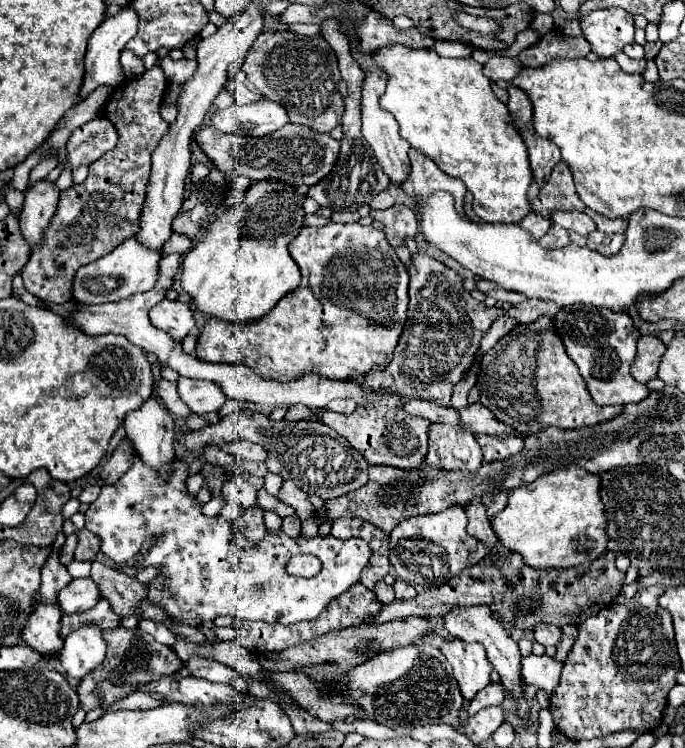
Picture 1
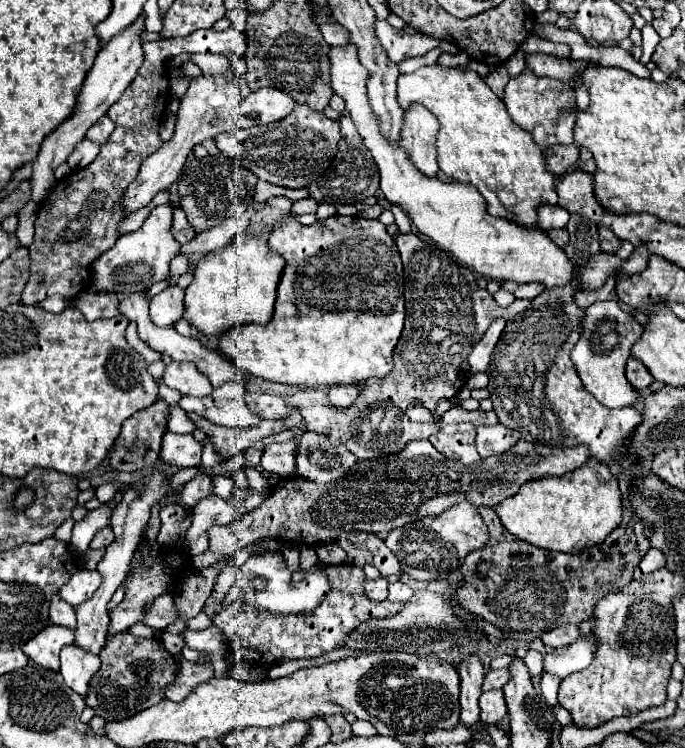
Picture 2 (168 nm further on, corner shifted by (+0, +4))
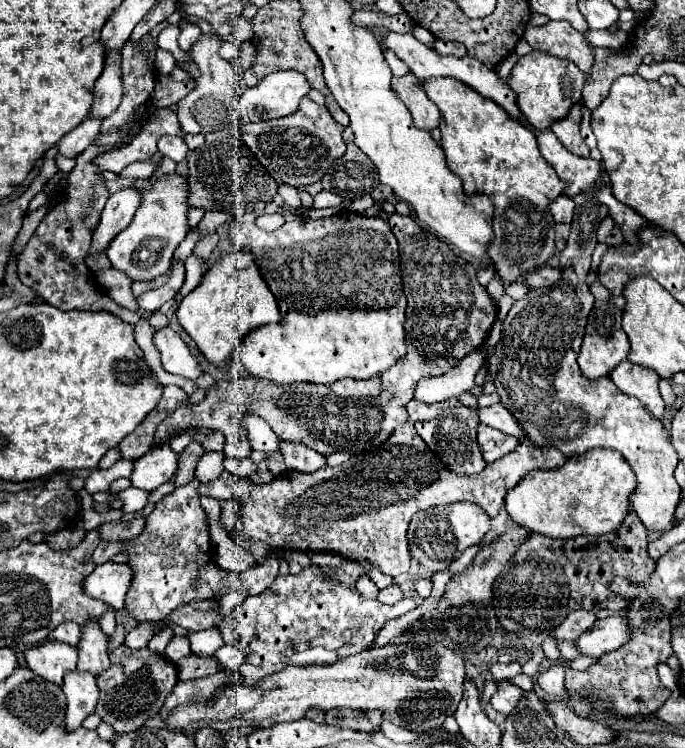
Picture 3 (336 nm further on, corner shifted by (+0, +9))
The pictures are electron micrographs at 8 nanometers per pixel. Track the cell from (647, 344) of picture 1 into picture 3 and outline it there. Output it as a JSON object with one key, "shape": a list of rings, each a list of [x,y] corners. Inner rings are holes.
{"shape":[[[622,360],[612,372],[612,382],[628,396],[638,398],[656,418],[662,418],[666,412],[664,400],[658,390],[660,376],[654,370],[648,370],[644,366],[636,366],[628,360]]]}

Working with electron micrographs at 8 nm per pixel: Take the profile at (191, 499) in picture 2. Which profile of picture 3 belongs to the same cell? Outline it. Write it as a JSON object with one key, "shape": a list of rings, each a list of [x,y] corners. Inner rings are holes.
{"shape":[[[194,478],[188,486],[176,488],[164,496],[146,518],[144,530],[132,538],[132,546],[125,547],[125,541],[100,542],[93,552],[92,559],[101,565],[114,555],[126,554],[128,564],[134,570],[132,586],[126,594],[126,612],[130,618],[140,622],[164,620],[180,604],[194,600],[222,600],[230,588],[226,584],[226,570],[222,570],[212,558],[212,544],[208,536],[206,512],[200,506],[198,494],[200,482]]]}

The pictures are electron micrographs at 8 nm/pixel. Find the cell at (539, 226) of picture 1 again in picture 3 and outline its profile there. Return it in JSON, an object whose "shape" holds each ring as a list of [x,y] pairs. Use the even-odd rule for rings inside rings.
{"shape":[[[560,196],[556,202],[552,202],[550,212],[552,212],[556,222],[570,224],[572,216],[574,216],[574,200],[570,196]]]}

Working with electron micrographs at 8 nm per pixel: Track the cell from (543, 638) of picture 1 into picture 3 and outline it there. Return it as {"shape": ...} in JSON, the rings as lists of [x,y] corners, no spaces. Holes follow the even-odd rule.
{"shape":[[[578,610],[578,612],[572,612],[568,614],[568,618],[556,628],[552,630],[552,634],[556,634],[556,638],[566,638],[566,640],[578,640],[580,634],[588,632],[594,622],[596,622],[596,614],[592,612],[584,612],[584,610]]]}

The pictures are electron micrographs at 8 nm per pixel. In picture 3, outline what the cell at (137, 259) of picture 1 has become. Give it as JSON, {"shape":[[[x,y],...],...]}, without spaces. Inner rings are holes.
{"shape":[[[172,172],[160,178],[152,176],[150,184],[150,190],[138,190],[142,196],[140,208],[136,210],[128,228],[124,228],[106,250],[106,256],[112,262],[112,266],[126,272],[132,280],[154,280],[156,276],[166,274],[170,270],[170,262],[178,244],[184,240],[188,232],[188,180]]]}

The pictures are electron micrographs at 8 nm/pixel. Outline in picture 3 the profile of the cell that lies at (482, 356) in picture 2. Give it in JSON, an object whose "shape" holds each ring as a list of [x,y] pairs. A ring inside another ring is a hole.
{"shape":[[[480,346],[480,350],[466,354],[466,358],[446,374],[434,376],[434,378],[422,378],[414,390],[414,400],[436,404],[450,398],[458,398],[462,392],[472,390],[476,386],[474,376],[482,368],[486,352],[488,352],[488,346]]]}

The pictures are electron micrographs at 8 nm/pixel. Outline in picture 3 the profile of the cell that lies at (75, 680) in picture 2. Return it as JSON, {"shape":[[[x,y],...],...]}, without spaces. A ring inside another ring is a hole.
{"shape":[[[68,674],[64,678],[64,694],[66,694],[66,716],[64,726],[68,732],[74,732],[82,726],[82,722],[94,714],[98,704],[98,688],[96,680],[88,678],[88,674]]]}

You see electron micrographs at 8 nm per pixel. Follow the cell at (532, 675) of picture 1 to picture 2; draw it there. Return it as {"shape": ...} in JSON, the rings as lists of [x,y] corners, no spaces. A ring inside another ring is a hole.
{"shape":[[[586,635],[582,639],[578,639],[576,643],[570,643],[566,647],[558,647],[554,653],[544,657],[544,671],[564,679],[566,675],[580,671],[584,667],[588,667],[592,663],[596,645],[594,645],[594,637]]]}

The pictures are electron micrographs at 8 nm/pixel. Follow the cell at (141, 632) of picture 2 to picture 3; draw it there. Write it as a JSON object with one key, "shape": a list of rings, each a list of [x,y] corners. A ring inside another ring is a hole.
{"shape":[[[136,626],[128,632],[126,636],[126,646],[136,650],[136,648],[144,648],[148,644],[148,640],[152,638],[152,632],[148,630],[148,626]]]}

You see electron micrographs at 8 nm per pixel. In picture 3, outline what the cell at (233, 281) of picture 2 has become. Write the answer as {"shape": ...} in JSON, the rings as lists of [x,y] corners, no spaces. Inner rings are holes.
{"shape":[[[234,252],[218,260],[202,278],[200,286],[180,302],[176,310],[180,326],[196,342],[202,356],[214,366],[230,366],[242,338],[260,326],[280,322],[274,294],[264,286],[258,266],[248,252]]]}

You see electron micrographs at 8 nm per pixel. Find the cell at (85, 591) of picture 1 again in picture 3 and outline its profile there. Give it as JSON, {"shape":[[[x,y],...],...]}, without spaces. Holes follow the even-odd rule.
{"shape":[[[106,562],[96,566],[96,570],[84,578],[84,592],[92,598],[98,598],[114,608],[124,608],[124,596],[132,582],[132,568],[130,564]]]}

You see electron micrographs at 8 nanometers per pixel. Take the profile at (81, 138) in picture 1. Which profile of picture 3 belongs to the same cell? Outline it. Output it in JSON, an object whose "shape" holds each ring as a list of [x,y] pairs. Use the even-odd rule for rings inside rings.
{"shape":[[[120,50],[106,54],[106,64],[100,78],[94,84],[94,104],[92,116],[106,118],[112,114],[122,100],[122,70],[120,70]]]}

